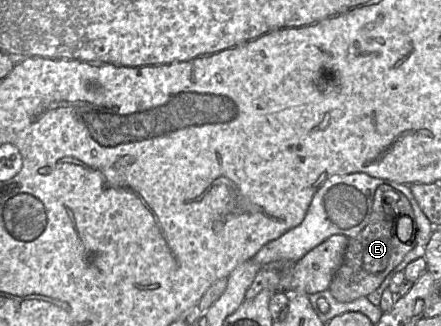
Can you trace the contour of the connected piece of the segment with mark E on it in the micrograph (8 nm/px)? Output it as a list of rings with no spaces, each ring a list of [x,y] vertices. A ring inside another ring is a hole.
[[[383,185],[377,187],[372,205],[372,212],[367,225],[361,230],[355,237],[349,239],[347,248],[344,253],[342,263],[335,273],[330,286],[329,291],[332,296],[338,302],[352,302],[360,297],[366,297],[373,291],[375,291],[386,276],[399,265],[406,254],[410,252],[416,245],[417,239],[417,225],[415,222],[415,216],[413,214],[412,206],[407,197],[400,191],[394,189],[389,185]],[[406,215],[413,220],[412,235],[407,243],[401,242],[396,234],[396,223],[400,216]]]

